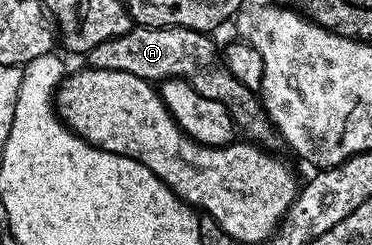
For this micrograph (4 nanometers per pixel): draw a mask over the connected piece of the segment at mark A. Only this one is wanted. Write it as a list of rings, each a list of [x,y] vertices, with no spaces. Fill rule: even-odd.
[[[132,26],[129,33],[118,35],[115,39],[101,41],[93,49],[89,49],[85,56],[86,66],[96,67],[97,69],[113,69],[114,71],[124,71],[133,73],[133,77],[141,77],[148,81],[162,81],[164,79],[184,79],[201,97],[209,97],[213,101],[221,101],[225,105],[227,112],[231,114],[231,121],[240,132],[243,131],[248,140],[256,145],[262,145],[264,148],[274,148],[275,139],[277,141],[277,132],[272,119],[267,116],[266,109],[263,108],[263,100],[256,92],[246,88],[230,72],[227,64],[221,58],[220,52],[215,52],[215,43],[211,40],[210,34],[184,27],[141,27]]]

